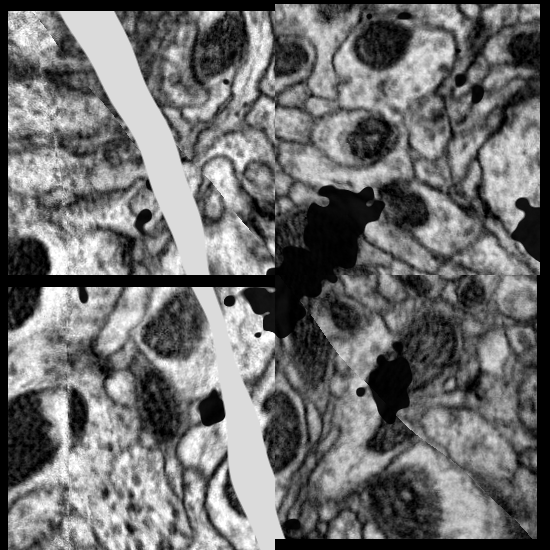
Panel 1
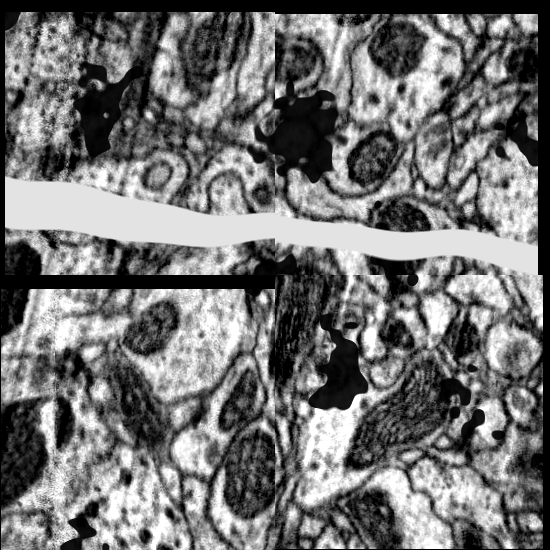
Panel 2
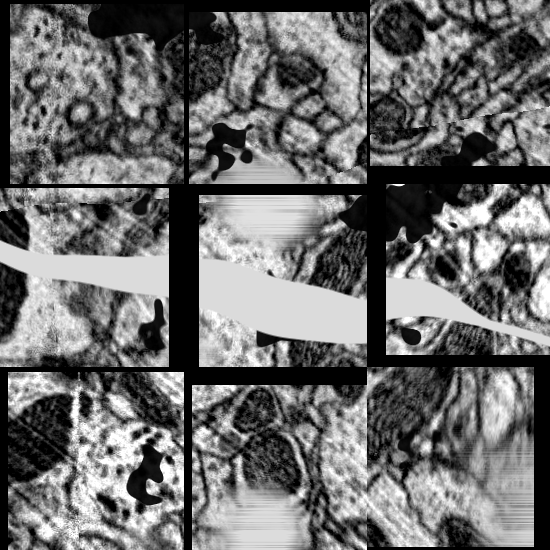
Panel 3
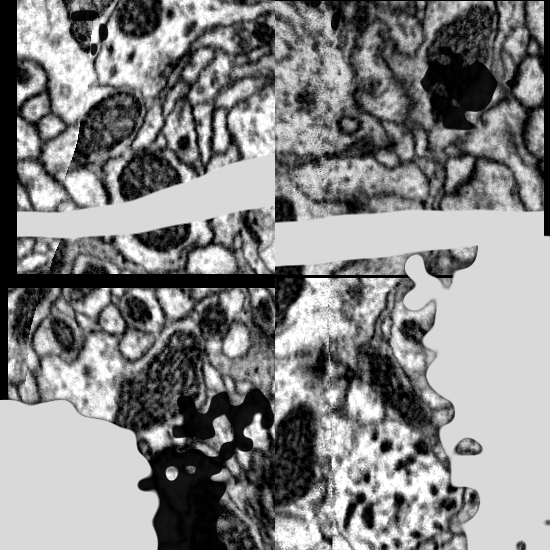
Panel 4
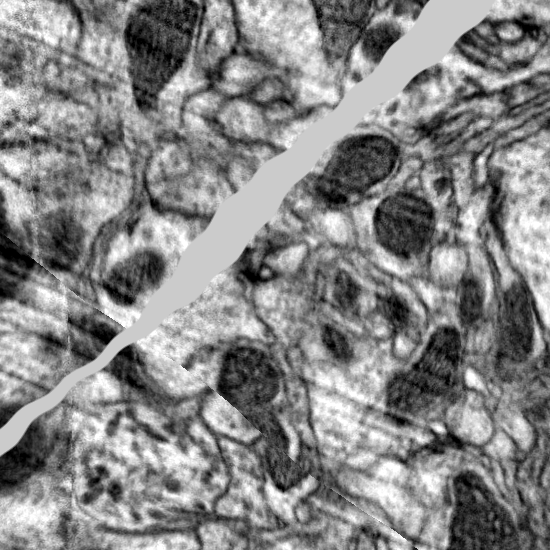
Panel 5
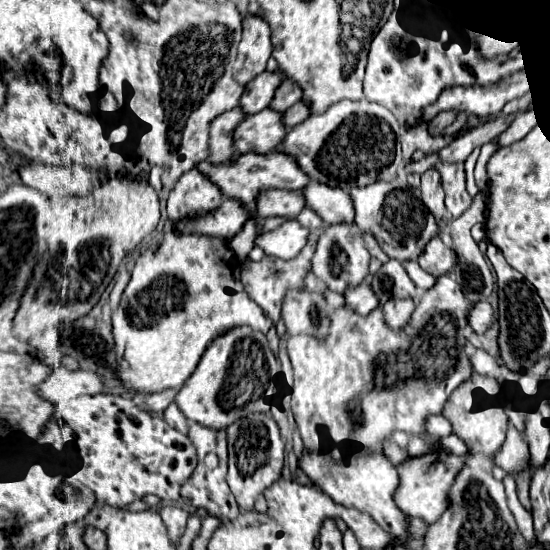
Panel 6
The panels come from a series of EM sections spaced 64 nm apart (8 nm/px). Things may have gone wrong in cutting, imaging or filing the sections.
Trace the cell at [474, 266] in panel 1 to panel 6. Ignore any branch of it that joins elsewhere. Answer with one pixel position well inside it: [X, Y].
[437, 257]

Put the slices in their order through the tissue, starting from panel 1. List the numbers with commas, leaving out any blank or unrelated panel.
1, 2, 3, 4, 5, 6

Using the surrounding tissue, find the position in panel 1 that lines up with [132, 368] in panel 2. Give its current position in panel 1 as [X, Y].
[151, 367]

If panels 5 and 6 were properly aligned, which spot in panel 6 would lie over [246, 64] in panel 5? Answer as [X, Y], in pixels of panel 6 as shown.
[276, 73]

